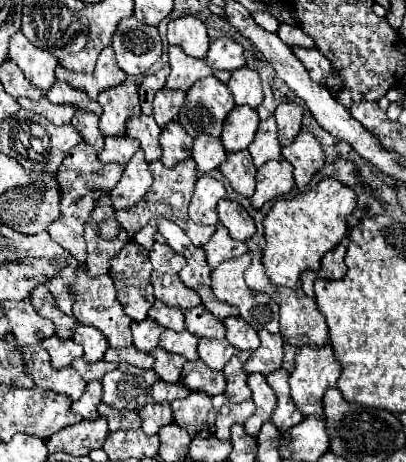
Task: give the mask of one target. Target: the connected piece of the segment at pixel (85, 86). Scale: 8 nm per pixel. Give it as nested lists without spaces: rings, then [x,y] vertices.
[[[105,48],[99,54],[99,66],[91,72],[91,74],[77,74],[71,70],[65,70],[63,66],[55,68],[57,80],[63,80],[67,84],[71,84],[73,88],[89,94],[89,98],[97,100],[97,96],[111,88],[111,86],[119,86],[125,80],[125,72],[117,66],[117,60],[113,58],[113,48]]]

